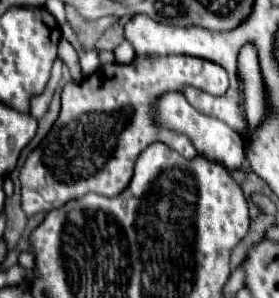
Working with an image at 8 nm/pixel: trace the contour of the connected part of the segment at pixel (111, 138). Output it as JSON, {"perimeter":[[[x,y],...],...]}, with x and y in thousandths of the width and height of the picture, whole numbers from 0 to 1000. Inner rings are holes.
{"perimeter":[[[699,188],[484,195],[470,215],[398,215],[398,221],[355,228],[341,248],[326,248],[326,268],[312,268],[312,282],[283,282],[283,289],[269,275],[233,282],[219,309],[219,383],[204,409],[190,416],[183,443],[147,470],[147,483],[104,517],[75,570],[82,711],[97,725],[118,725],[133,711],[176,711],[183,698],[226,691],[240,671],[305,658],[312,644],[348,644],[369,658],[419,658],[470,611],[484,537],[548,477],[591,477],[606,497],[634,503],[649,523],[692,530],[706,503],[670,470],[670,456],[556,423],[556,409],[541,403],[541,342],[599,302],[642,309],[649,289],[663,282],[685,282],[763,322],[792,322],[821,289],[814,242],[792,228],[792,215],[771,215],[728,195],[699,195]]]}

